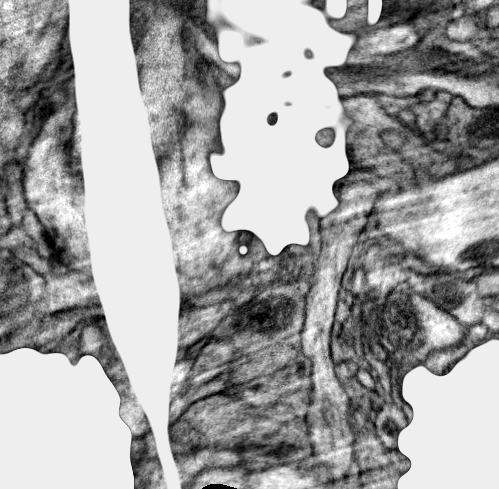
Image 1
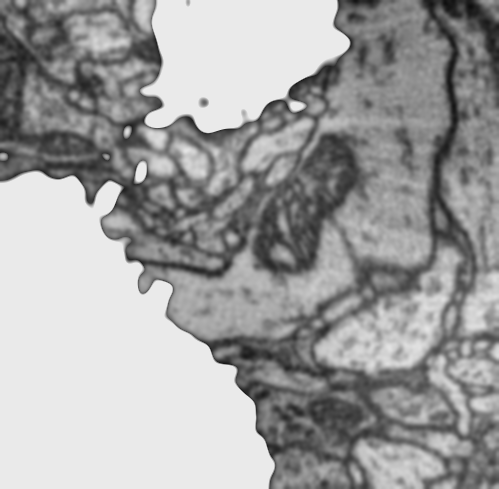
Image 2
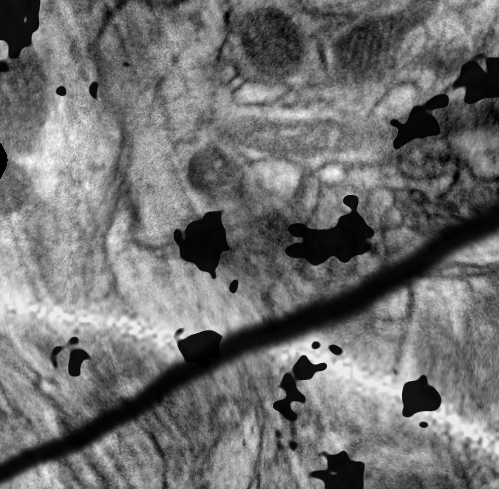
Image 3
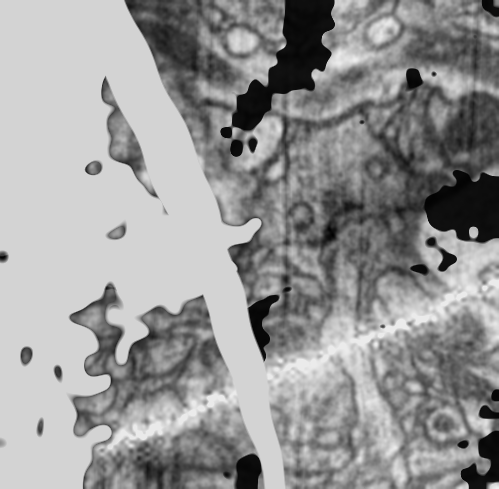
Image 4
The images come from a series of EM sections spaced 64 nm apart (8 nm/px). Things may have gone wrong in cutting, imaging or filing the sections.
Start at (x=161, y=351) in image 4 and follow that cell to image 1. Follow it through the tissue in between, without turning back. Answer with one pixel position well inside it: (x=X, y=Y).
(x=188, y=327)

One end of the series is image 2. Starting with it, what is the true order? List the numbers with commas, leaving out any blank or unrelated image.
2, 3, 1, 4

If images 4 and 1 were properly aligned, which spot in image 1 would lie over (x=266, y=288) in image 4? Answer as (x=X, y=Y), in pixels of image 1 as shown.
(x=265, y=260)

